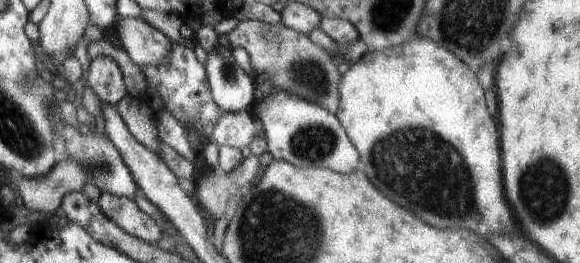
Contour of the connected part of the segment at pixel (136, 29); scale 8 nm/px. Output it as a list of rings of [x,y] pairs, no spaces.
[[[141,17],[118,18],[115,30],[135,64],[157,66],[169,54],[171,40]]]

